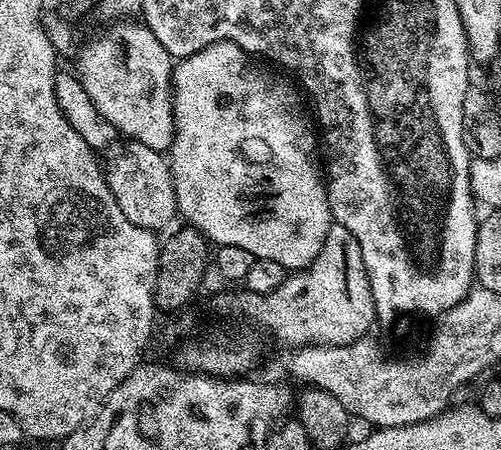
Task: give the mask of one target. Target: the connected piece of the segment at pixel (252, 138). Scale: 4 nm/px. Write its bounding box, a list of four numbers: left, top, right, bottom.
[170,41,334,272]

